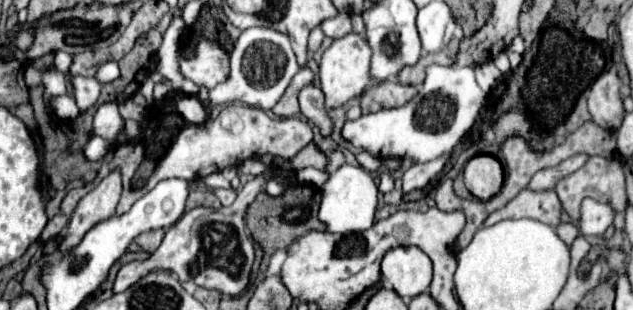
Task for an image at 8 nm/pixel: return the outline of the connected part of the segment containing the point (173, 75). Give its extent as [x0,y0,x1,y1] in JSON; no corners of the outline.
[156,16,200,97]

